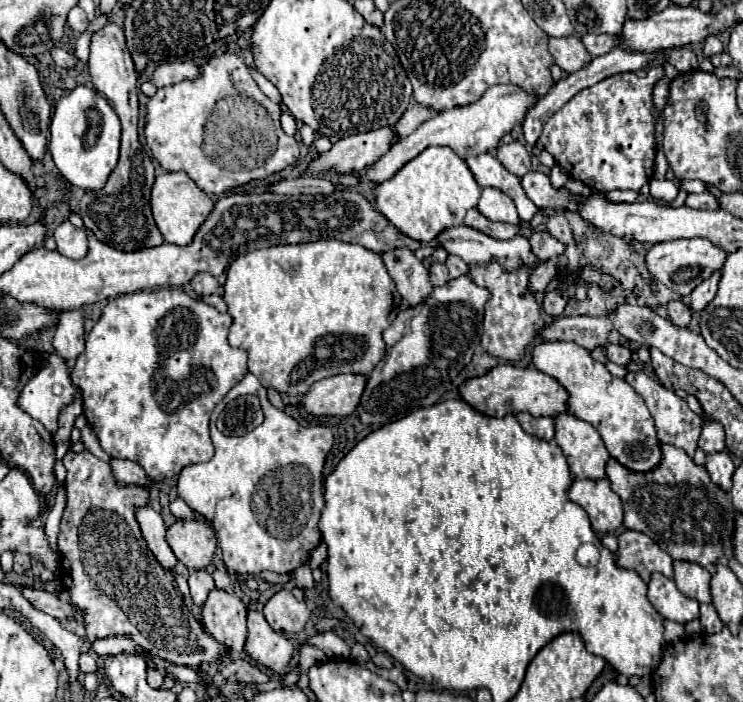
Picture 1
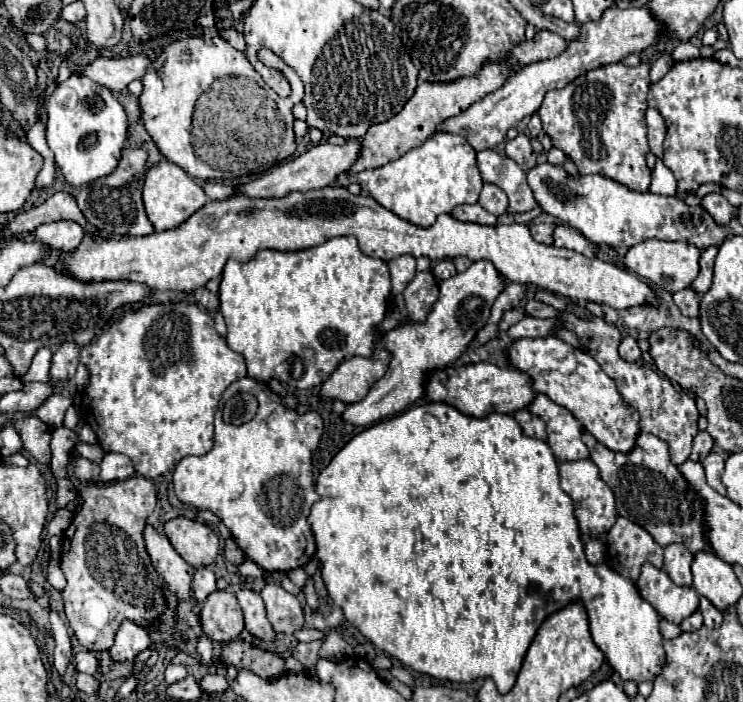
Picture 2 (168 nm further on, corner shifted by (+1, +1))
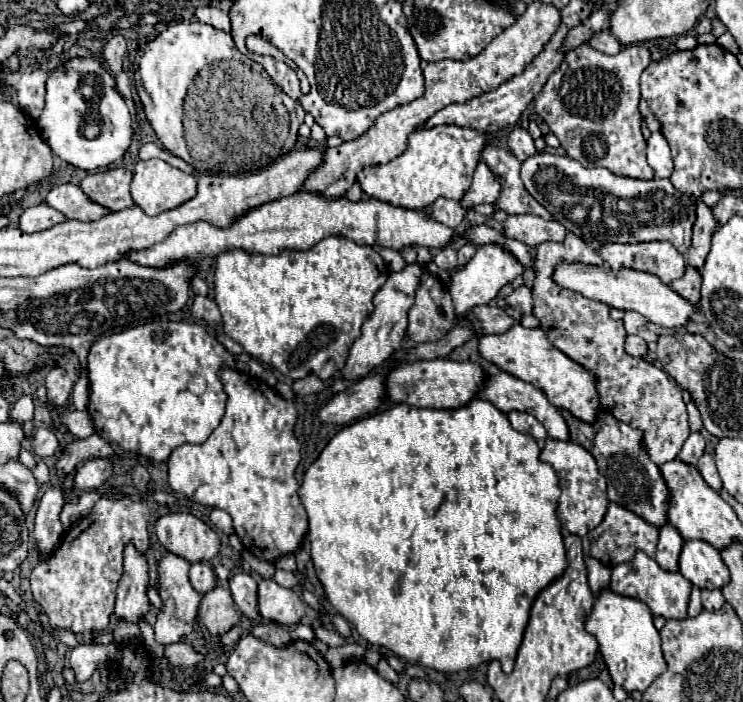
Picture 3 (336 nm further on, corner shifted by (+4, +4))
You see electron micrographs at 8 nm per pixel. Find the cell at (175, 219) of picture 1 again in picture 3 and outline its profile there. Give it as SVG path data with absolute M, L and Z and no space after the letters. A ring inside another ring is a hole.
M151 158L151 160L137 160L135 170L133 170L133 184L131 184L131 196L135 200L137 206L141 206L149 216L157 216L165 210L177 208L183 202L191 200L195 196L197 188L195 188L195 176L181 172L179 168L159 160L159 158Z

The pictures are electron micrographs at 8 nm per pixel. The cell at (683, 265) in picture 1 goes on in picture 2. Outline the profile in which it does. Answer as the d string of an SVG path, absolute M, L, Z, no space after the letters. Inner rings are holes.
M648 239L642 241L634 247L630 247L630 251L624 257L624 267L632 273L636 273L638 277L652 281L656 287L668 291L668 293L676 293L680 289L686 289L692 285L692 281L698 277L700 271L700 259L702 249L694 247L692 243L686 241L660 241L660 239Z

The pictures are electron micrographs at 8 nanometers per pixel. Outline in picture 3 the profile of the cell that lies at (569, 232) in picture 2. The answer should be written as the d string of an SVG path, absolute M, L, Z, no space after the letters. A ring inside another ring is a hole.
M567 234L563 242L543 242L535 250L535 280L533 280L533 316L541 322L541 330L547 334L549 342L567 354L573 362L581 364L597 378L597 392L603 410L611 412L617 420L627 422L631 428L643 432L641 446L647 456L657 464L675 460L683 442L689 436L687 410L681 398L683 390L669 380L669 376L655 364L643 358L633 358L625 352L625 328L621 320L609 316L611 306L589 300L577 292L561 288L553 282L551 274L555 266L563 262L581 262L603 266L603 258L595 248L585 244L579 236Z

